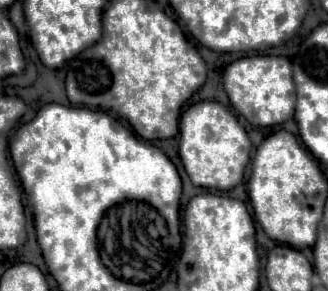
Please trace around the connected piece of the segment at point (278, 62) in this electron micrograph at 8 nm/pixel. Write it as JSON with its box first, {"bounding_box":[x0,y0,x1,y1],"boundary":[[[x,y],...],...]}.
{"bounding_box":[223,56,295,126],"boundary":[[[245,56],[227,66],[223,76],[225,92],[233,108],[245,116],[253,126],[279,126],[293,118],[295,86],[291,62],[285,56]]]}

